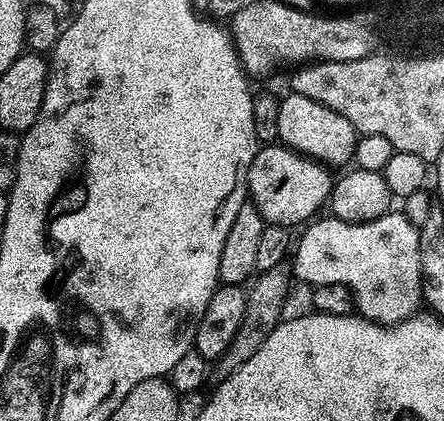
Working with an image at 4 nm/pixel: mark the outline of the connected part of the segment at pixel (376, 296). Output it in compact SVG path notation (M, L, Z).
M389 210L381 218L354 224L353 222L341 222L336 216L324 215L324 220L315 218L302 229L303 237L296 239L293 244L293 276L296 281L304 280L308 286L316 284L346 284L348 289L353 293L353 304L357 309L358 315L366 316L368 320L373 320L378 324L395 324L398 320L406 320L408 316L416 311L415 308L421 304L423 295L423 275L421 274L421 252L419 250L419 229L416 224L409 222L409 218L404 216L402 211Z

